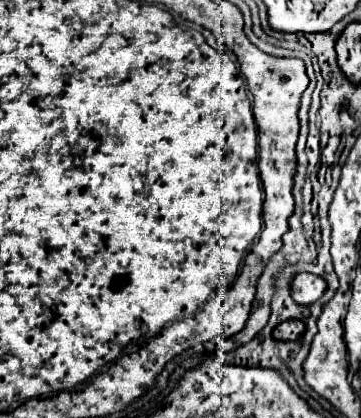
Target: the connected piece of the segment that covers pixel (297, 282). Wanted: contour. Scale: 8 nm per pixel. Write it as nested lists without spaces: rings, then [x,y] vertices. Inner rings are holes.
[[[297,273],[291,281],[291,297],[299,305],[309,305],[317,301],[325,289],[327,289],[327,283],[313,273]]]

